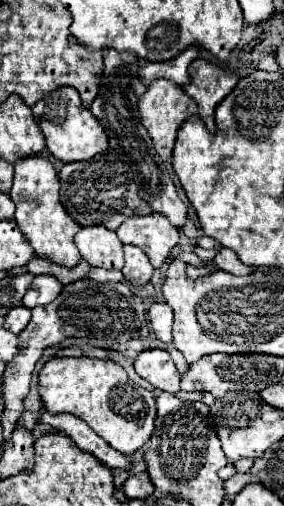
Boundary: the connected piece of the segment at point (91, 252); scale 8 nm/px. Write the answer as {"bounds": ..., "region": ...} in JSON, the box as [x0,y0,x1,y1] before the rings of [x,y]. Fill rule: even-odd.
{"bounds":[75,226,125,270],"region":[[[87,226],[75,234],[75,246],[89,266],[121,270],[125,264],[123,244],[113,230],[105,226]]]}

